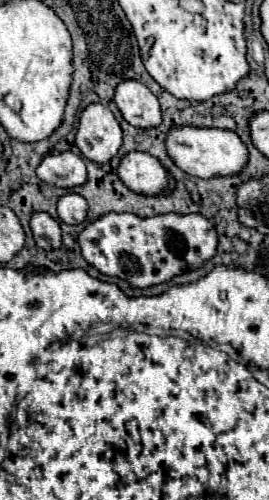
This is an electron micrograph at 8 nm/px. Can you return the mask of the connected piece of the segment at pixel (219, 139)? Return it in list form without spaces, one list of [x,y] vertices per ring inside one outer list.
[[[174,128],[170,130],[166,138],[168,154],[174,158],[174,162],[190,176],[198,178],[214,178],[214,176],[236,176],[240,174],[248,164],[248,148],[238,138],[236,132],[220,130],[220,128]]]

